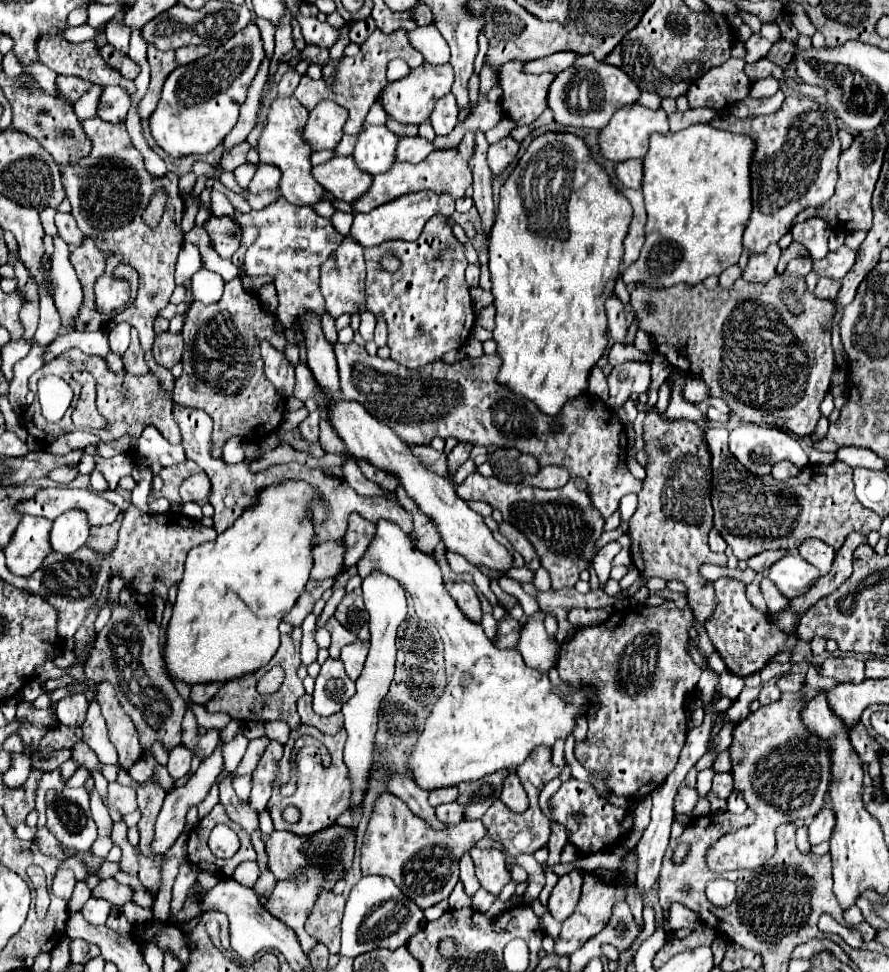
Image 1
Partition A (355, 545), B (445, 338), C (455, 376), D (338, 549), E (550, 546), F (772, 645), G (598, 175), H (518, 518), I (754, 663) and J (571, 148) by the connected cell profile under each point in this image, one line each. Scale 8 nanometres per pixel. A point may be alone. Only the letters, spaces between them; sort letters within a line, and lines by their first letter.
A
B
C
D
E H
F I
G J

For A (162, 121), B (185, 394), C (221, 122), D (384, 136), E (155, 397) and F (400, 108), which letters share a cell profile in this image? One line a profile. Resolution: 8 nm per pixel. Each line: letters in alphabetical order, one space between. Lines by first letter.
A C
B
D
E
F

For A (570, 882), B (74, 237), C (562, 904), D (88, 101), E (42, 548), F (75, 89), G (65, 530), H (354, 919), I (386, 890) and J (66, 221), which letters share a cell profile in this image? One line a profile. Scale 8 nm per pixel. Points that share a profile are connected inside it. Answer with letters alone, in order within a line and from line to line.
A C
B J
D
E
F
G
H I

